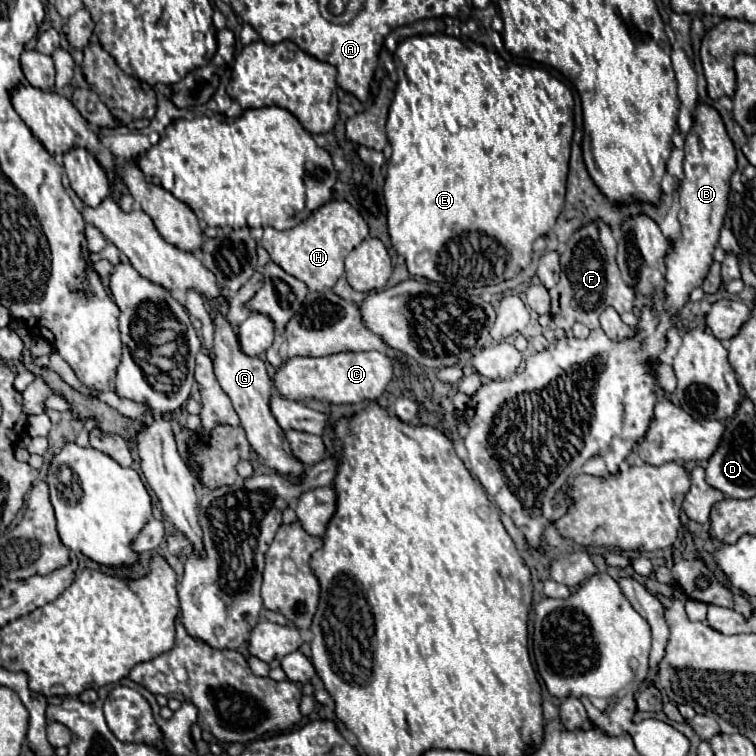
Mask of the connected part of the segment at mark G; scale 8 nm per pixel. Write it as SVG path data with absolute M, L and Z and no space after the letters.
M221 314L215 316L215 376L221 384L223 392L231 398L235 412L241 418L243 430L247 434L247 440L251 448L259 454L265 466L273 468L277 474L301 478L305 474L305 464L297 460L291 452L291 446L285 438L285 432L277 424L275 416L271 414L271 396L273 396L273 382L267 376L265 362L261 358L249 358L247 354L241 354L241 348L237 346L237 332L229 326L227 320L223 320Z

